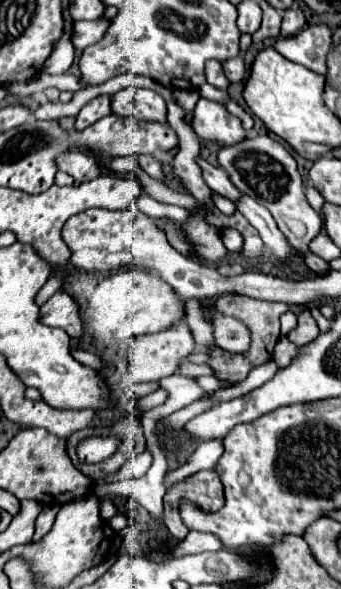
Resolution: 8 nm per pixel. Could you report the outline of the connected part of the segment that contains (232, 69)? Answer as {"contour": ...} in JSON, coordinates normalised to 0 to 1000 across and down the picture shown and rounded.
{"contour":[[[683,97],[683,100],[654,104],[654,121],[660,121],[660,127],[666,127],[666,134],[672,134],[677,141],[713,138],[713,131],[718,131],[713,100],[707,100],[707,97]]]}

